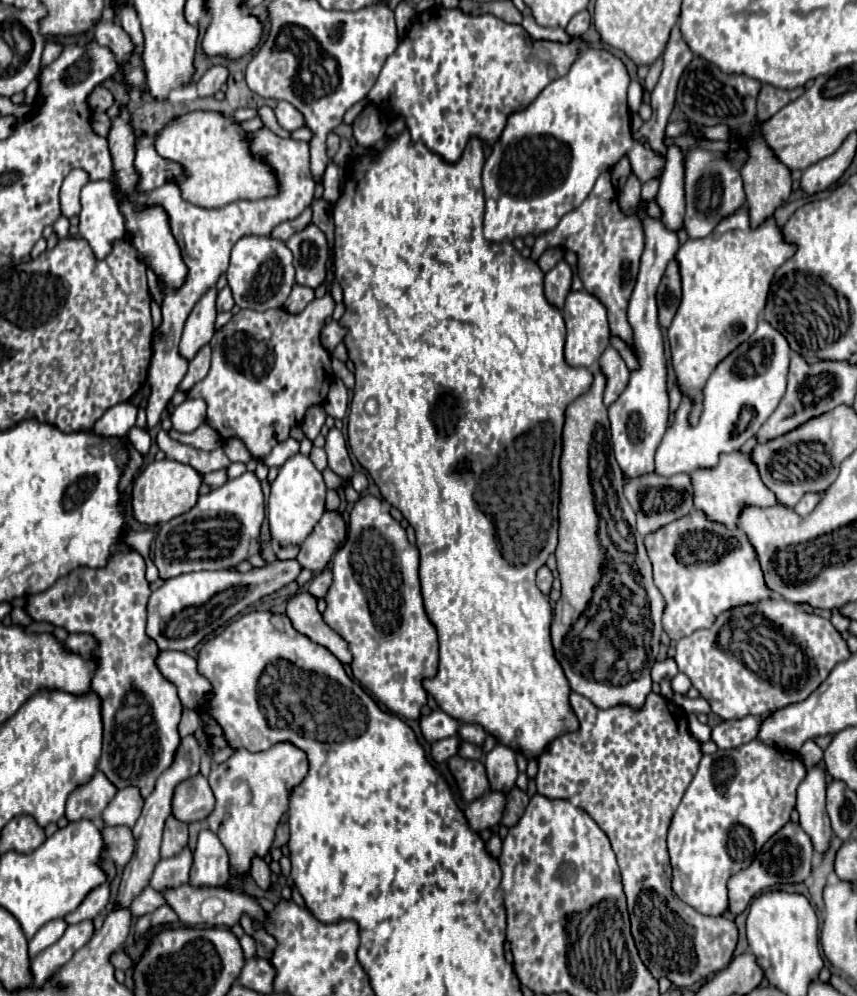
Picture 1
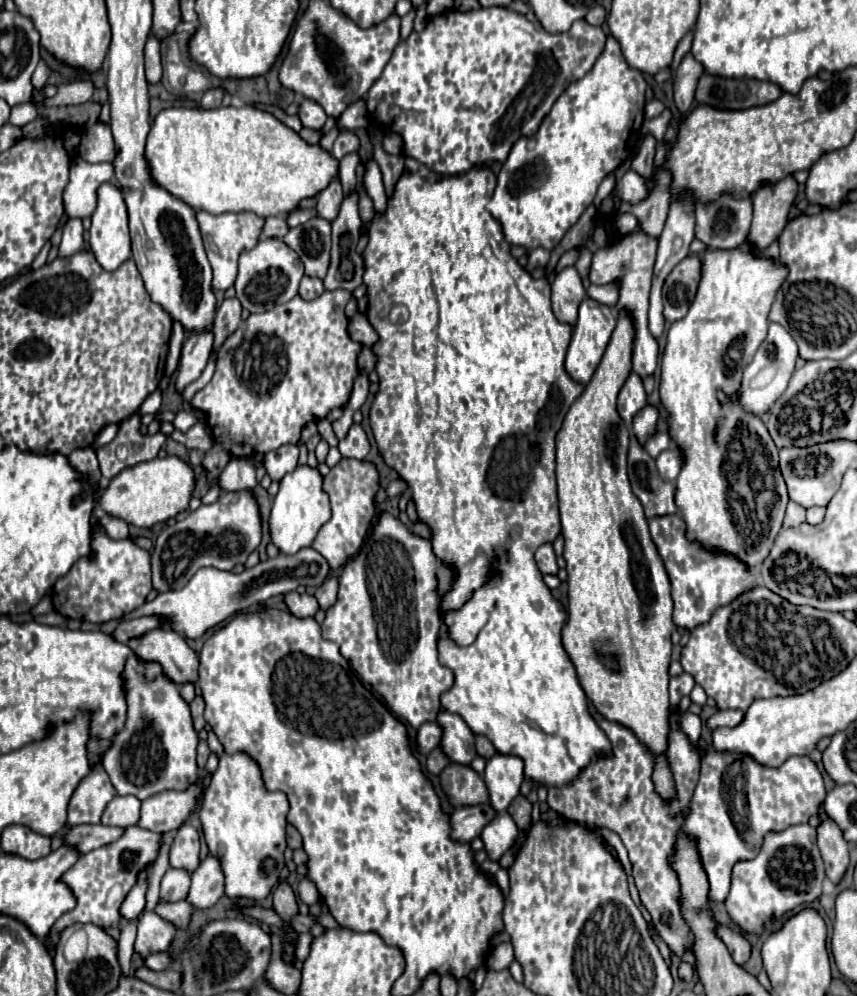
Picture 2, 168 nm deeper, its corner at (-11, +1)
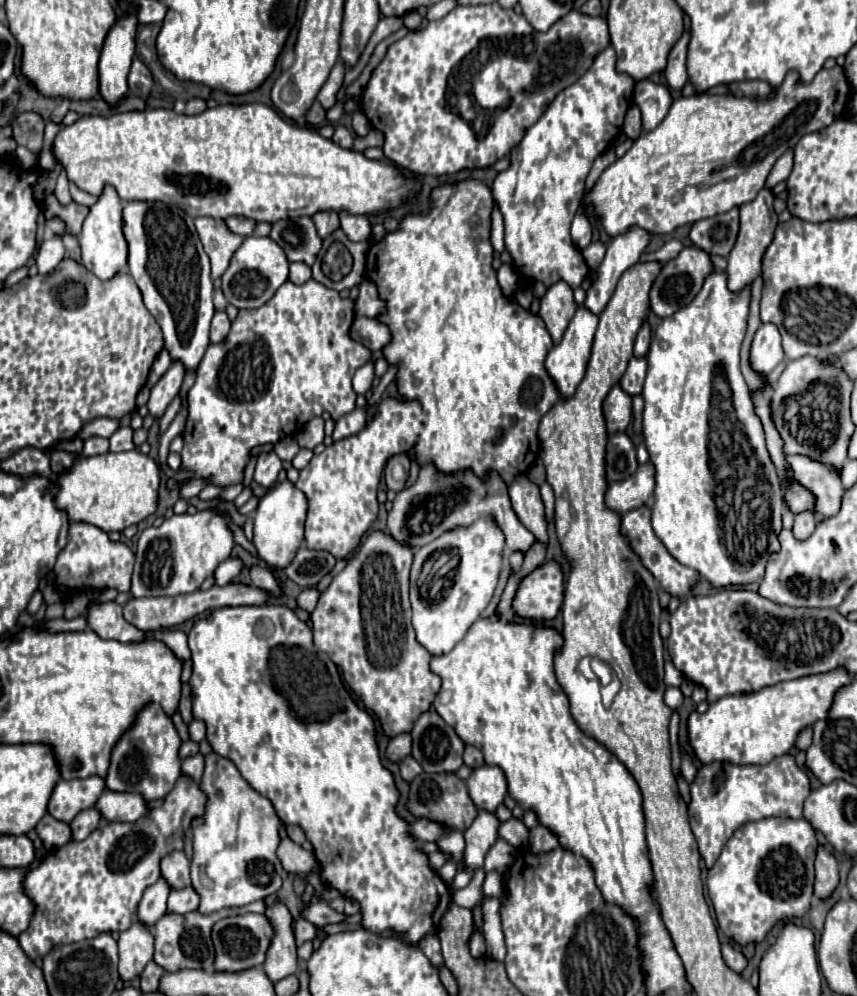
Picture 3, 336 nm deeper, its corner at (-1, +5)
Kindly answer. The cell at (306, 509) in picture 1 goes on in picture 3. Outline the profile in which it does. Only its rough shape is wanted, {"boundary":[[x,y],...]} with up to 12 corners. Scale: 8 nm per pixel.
{"boundary":[[288,479],[254,511],[254,547],[284,569],[304,541],[308,501]]}

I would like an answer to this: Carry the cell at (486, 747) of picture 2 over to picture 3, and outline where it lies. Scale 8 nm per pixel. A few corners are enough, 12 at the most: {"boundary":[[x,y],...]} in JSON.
{"boundary":[[466,747],[464,765],[476,769],[484,765],[482,751]]}

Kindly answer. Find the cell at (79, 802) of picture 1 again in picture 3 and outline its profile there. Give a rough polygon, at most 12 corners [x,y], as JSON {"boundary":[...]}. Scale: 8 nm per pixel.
{"boundary":[[96,775],[58,781],[48,813],[70,823],[94,807],[104,787]]}

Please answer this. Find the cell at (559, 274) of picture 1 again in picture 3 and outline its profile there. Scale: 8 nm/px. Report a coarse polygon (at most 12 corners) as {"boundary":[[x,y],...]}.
{"boundary":[[564,281],[542,297],[540,317],[554,343],[562,339],[576,303]]}

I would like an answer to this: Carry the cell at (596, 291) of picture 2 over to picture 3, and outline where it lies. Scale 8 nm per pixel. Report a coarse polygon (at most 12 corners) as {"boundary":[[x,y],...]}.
{"boundary":[[640,227],[614,237],[584,305],[604,311],[618,279],[638,263],[650,235]]}

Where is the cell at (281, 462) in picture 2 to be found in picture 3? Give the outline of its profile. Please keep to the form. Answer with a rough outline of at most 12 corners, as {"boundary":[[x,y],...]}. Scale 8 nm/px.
{"boundary":[[272,451],[260,453],[254,481],[272,487],[282,461]]}

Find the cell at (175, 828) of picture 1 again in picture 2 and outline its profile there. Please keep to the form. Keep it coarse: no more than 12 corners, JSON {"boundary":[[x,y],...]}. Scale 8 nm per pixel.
{"boundary":[[190,823],[176,831],[170,865],[192,873],[200,863],[198,831]]}

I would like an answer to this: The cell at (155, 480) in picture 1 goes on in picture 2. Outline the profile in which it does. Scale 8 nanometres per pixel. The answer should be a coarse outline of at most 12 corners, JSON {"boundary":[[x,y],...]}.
{"boundary":[[174,455],[114,477],[100,507],[150,529],[186,511],[196,475]]}

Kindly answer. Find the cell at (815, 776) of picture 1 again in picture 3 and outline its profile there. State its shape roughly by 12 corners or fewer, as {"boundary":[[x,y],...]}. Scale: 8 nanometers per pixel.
{"boundary":[[824,847],[816,855],[814,895],[828,899],[838,885],[838,863]]}

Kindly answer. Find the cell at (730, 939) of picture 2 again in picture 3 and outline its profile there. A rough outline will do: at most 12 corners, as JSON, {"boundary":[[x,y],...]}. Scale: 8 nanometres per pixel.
{"boundary":[[722,945],[726,965],[742,973],[748,965],[746,957],[732,945]]}

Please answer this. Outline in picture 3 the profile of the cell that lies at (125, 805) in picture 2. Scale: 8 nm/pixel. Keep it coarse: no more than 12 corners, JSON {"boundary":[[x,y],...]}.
{"boundary":[[90,807],[70,821],[72,841],[86,839],[100,823]]}

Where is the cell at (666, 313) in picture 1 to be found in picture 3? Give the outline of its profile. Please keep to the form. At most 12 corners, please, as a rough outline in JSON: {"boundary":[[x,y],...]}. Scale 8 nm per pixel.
{"boundary":[[684,247],[650,291],[650,307],[670,317],[690,305],[714,271],[710,255]]}

